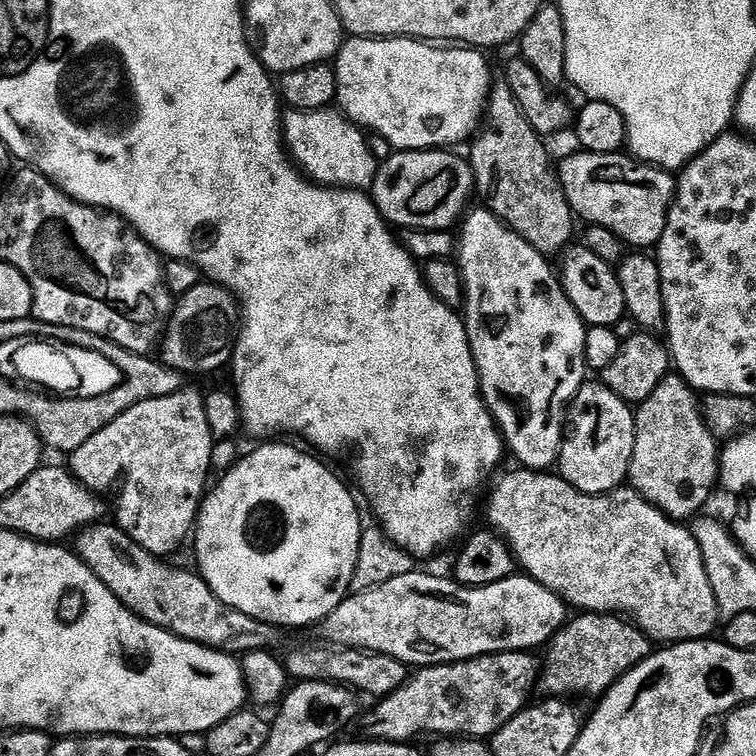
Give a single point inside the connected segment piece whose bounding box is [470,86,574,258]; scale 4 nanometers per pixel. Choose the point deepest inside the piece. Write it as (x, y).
(509, 160)

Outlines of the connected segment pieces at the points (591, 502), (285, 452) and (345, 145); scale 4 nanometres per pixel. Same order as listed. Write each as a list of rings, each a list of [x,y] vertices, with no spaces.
[[[548,470],[508,472],[488,500],[488,520],[508,541],[519,567],[546,590],[584,614],[615,614],[635,624],[649,640],[664,646],[681,640],[711,637],[721,619],[710,586],[702,550],[683,523],[664,515],[631,486],[621,486],[603,496],[588,496]]]
[[[264,442],[261,448],[253,450],[249,456],[244,456],[214,487],[205,495],[204,502],[200,506],[200,515],[196,517],[196,527],[194,529],[194,541],[196,540],[196,564],[198,575],[214,590],[214,594],[226,606],[238,610],[255,620],[276,628],[308,628],[311,624],[319,625],[328,617],[331,612],[341,602],[345,596],[349,595],[352,587],[352,575],[354,566],[358,562],[358,546],[360,545],[360,512],[356,509],[357,497],[353,489],[343,484],[330,469],[323,459],[315,455],[307,456],[304,452],[299,452],[296,448],[291,448],[288,442]]]
[[[327,107],[316,112],[285,111],[282,135],[291,159],[318,184],[368,190],[376,181],[378,161],[370,154],[368,136],[339,110]]]

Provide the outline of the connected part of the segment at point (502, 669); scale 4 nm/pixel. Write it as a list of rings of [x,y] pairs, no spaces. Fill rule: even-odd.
[[[493,652],[475,660],[459,660],[456,664],[421,667],[417,676],[416,673],[409,675],[400,688],[383,697],[377,703],[380,705],[365,718],[364,724],[372,735],[369,737],[376,742],[412,742],[423,732],[437,732],[435,735],[440,738],[491,738],[526,707],[524,699],[528,696],[528,687],[534,684],[538,672],[530,657],[528,652]]]

